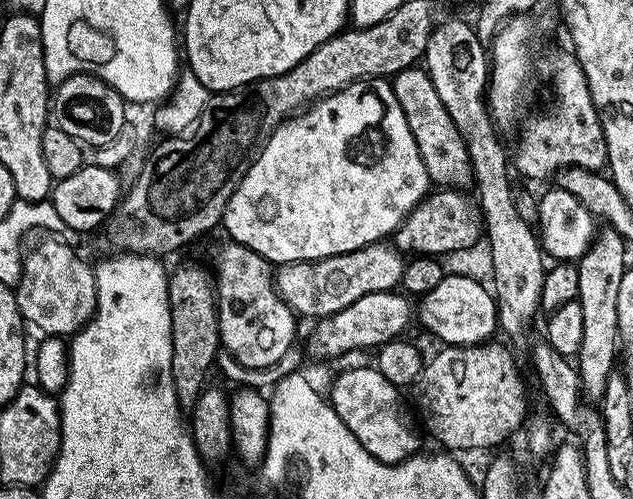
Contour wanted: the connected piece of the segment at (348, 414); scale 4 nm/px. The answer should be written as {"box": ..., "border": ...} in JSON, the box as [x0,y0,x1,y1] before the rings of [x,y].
{"box":[329,367,420,464],"border":[[[378,367],[351,368],[331,384],[329,403],[345,426],[382,464],[400,464],[420,451],[419,436],[411,429],[411,416],[399,397],[400,389],[379,373]]]}

